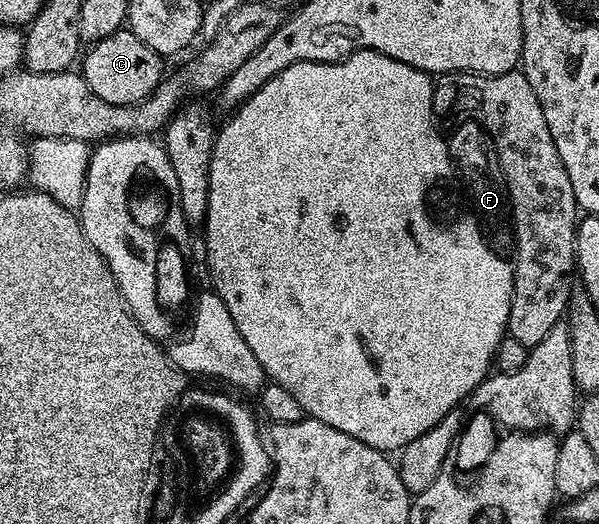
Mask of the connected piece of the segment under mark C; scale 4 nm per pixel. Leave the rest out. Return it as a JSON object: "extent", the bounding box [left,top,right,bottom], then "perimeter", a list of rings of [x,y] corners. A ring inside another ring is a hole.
{"extent":[82,27,165,105],"perimeter":[[[126,27],[106,39],[95,42],[89,49],[92,50],[89,53],[87,50],[82,57],[82,72],[90,91],[106,99],[106,103],[133,105],[144,101],[160,86],[165,76],[165,62],[160,54],[146,47],[146,43],[142,43],[142,39],[138,39],[138,35],[134,35]]]}

